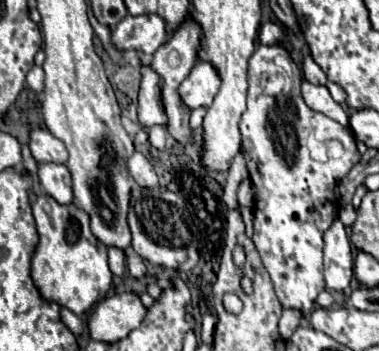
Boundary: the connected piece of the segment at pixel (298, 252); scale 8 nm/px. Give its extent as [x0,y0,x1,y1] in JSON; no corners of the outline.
[240,45,360,315]

